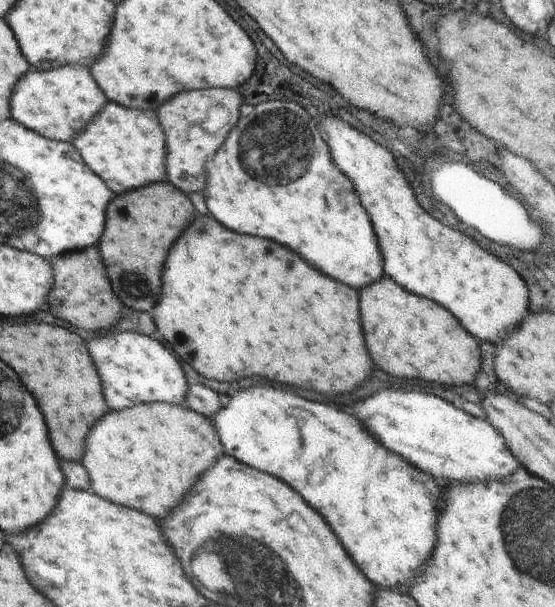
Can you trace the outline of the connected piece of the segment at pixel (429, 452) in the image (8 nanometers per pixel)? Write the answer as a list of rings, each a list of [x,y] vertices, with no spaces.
[[[381,390],[375,396],[357,402],[353,406],[355,416],[365,424],[369,432],[373,432],[381,444],[385,444],[391,452],[399,454],[415,468],[430,474],[436,481],[445,479],[447,482],[470,483],[471,481],[488,482],[513,477],[521,464],[506,447],[504,438],[487,420],[473,417],[469,413],[455,407],[445,399],[423,392],[409,390]]]

